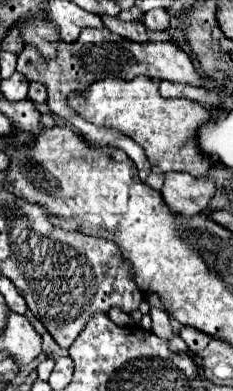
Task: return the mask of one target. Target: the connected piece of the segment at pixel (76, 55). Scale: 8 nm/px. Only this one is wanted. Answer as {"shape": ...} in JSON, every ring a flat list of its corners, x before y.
{"shape":[[85,28,81,30,79,40,75,42,63,42,59,40,57,46,57,54,55,58,43,58,39,54,39,50,29,44,23,48,23,52,19,54,19,62,17,62,17,70,21,74,27,76,27,80,35,80,47,86,47,106,49,110,59,116,71,130,83,134,83,138,89,142,89,146,93,148,119,148,123,150,137,166,139,178,155,188,161,190,163,186,163,174,153,172,151,164,145,156,145,150,139,148,129,136,121,134,115,128,97,128,89,122,85,122,71,106,69,106,69,96,73,92,83,92,91,86,91,82,97,82,101,78,105,78,107,74,117,74,123,80,131,80,136,76,147,76,147,78,157,78,157,80,171,80,171,82,183,82,183,84,191,84,191,86,201,86,203,78,195,72,189,56,175,46,173,42,131,42,127,38,117,38,113,32,109,32,107,28]]}

